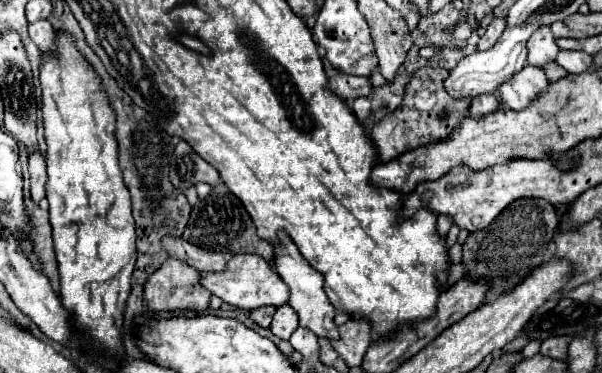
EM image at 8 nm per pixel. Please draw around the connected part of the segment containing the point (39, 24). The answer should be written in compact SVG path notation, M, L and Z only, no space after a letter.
M36 21L32 25L28 25L28 33L30 33L30 39L38 45L38 49L42 49L44 53L50 51L50 45L54 41L54 29L50 25L50 21Z

